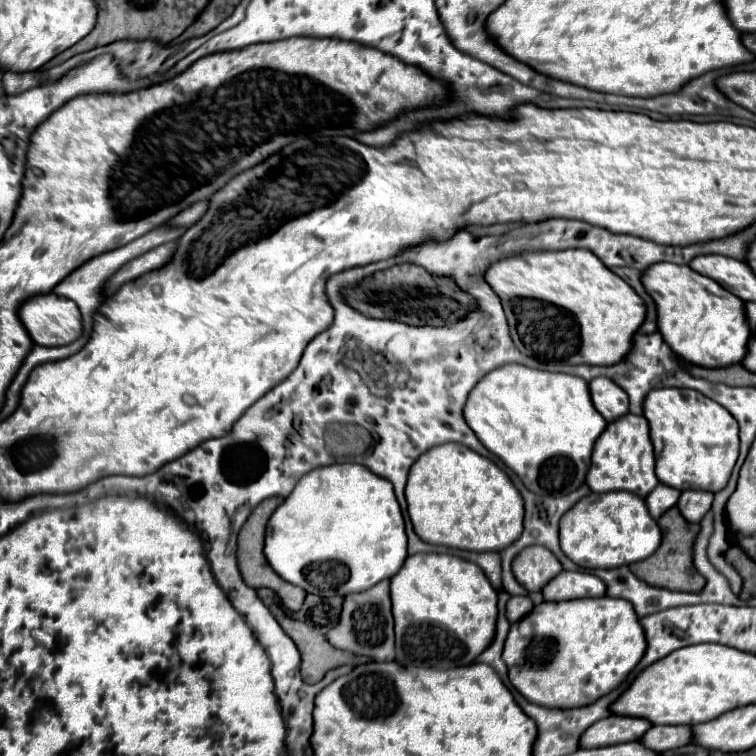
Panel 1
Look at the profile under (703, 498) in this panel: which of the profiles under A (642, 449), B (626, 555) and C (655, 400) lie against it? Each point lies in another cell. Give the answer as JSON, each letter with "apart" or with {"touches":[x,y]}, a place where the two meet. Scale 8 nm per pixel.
{"A":"apart","B":"apart","C":{"touches":[698,489]}}

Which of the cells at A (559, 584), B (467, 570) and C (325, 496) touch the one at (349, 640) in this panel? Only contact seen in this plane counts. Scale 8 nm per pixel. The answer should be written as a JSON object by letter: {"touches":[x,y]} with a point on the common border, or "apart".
{"A":"apart","B":{"touches":[393,619]},"C":{"touches":[367,588]}}

